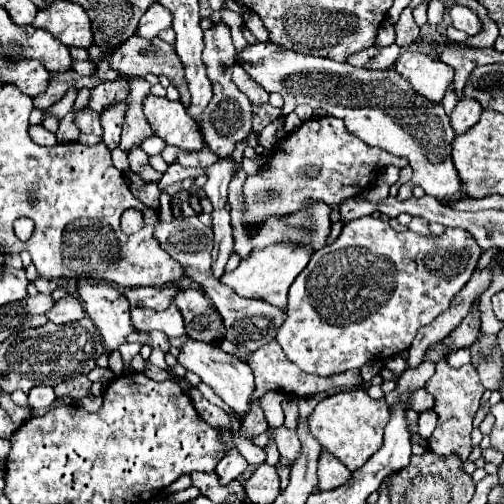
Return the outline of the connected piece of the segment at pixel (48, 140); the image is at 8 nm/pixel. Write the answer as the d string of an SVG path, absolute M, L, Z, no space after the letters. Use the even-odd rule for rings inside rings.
M34 125L28 129L28 135L30 139L36 143L36 145L54 145L56 143L56 135L46 131L42 125Z

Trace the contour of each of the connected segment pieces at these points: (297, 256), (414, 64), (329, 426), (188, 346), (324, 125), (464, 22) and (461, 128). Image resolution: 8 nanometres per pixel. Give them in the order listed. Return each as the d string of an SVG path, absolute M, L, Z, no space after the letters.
M276 243L264 249L254 249L250 257L242 259L240 265L234 271L228 271L220 277L220 281L228 287L232 287L240 297L252 297L252 299L264 299L272 303L278 309L286 309L286 295L294 279L302 273L302 269L308 265L310 257L314 253L314 247L310 245L298 245L298 243Z
M404 51L394 69L410 81L410 85L420 93L424 95L426 99L434 101L434 103L440 103L444 93L446 93L446 87L448 83L452 81L454 77L454 69L444 65L442 61L434 61L432 57L428 55L422 55L422 53L414 53L414 51Z
M358 389L322 399L308 417L308 423L310 423L310 431L320 441L322 449L338 457L350 471L356 471L368 461L370 455L374 455L382 447L382 435L388 417L390 411L384 399L376 401L366 391Z
M188 339L182 347L180 347L180 355L178 355L178 363L196 373L232 411L236 411L238 415L246 415L250 409L250 393L254 389L254 375L250 371L250 367L240 361L238 357L224 353L220 347L212 347L212 345L204 345L198 343L194 339Z
M326 115L320 119L304 121L294 133L280 139L268 167L256 177L248 177L244 183L246 211L242 223L248 229L262 227L270 217L288 217L298 209L310 205L310 201L324 201L338 205L344 197L354 197L382 167L406 167L402 157L394 157L382 149L366 145L362 139L346 131L344 123Z
M454 5L450 9L450 17L452 17L452 25L460 31L464 31L466 35L476 35L482 31L482 21L478 19L476 13L472 13L468 7L462 5Z
M462 99L456 109L450 113L452 127L456 135L466 133L466 129L472 129L478 123L478 117L482 115L482 107L476 99Z

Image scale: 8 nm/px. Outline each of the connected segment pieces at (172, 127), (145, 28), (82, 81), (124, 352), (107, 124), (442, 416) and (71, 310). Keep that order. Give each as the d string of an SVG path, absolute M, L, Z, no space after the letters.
M148 95L144 101L144 115L154 127L154 135L168 145L186 151L204 149L204 137L200 125L184 111L180 101L168 101L166 97Z
M158 1L142 15L138 25L138 37L156 37L158 31L172 27L172 13Z
M66 71L66 73L56 73L56 77L50 81L48 91L38 95L34 99L34 107L40 111L46 111L50 105L54 105L56 101L60 101L68 89L94 89L94 85L100 85L102 79L98 77L82 77L76 71Z
M134 342L134 343L124 343L119 348L118 351L121 354L124 366L126 369L124 369L123 374L128 375L132 373L132 369L130 369L130 361L132 357L140 352L141 347L143 344L140 342Z
M116 103L116 105L108 107L108 109L100 115L100 121L102 121L102 127L104 127L104 137L102 137L102 141L106 143L106 147L108 147L110 151L118 147L124 113L126 113L126 103Z
M440 361L434 377L426 383L424 389L434 395L436 399L434 411L438 413L438 425L436 425L434 435L430 437L430 451L434 451L436 455L458 453L462 461L466 461L472 451L472 441L470 441L472 419L480 407L480 397L484 393L484 385L480 383L476 369L472 365L454 369L446 361Z
M68 295L60 301L56 301L54 309L50 309L50 313L46 313L46 317L52 321L52 323L58 323L58 325L66 325L66 323L72 323L72 321L78 321L84 317L84 309L82 309L82 303Z

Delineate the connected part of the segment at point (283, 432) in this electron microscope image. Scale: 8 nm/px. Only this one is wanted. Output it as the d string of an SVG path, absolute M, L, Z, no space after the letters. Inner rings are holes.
M282 425L274 433L274 441L276 441L276 447L278 447L278 451L280 451L282 457L286 457L290 461L296 461L294 457L300 453L300 441L298 441L296 431L290 431L290 429L286 429Z

